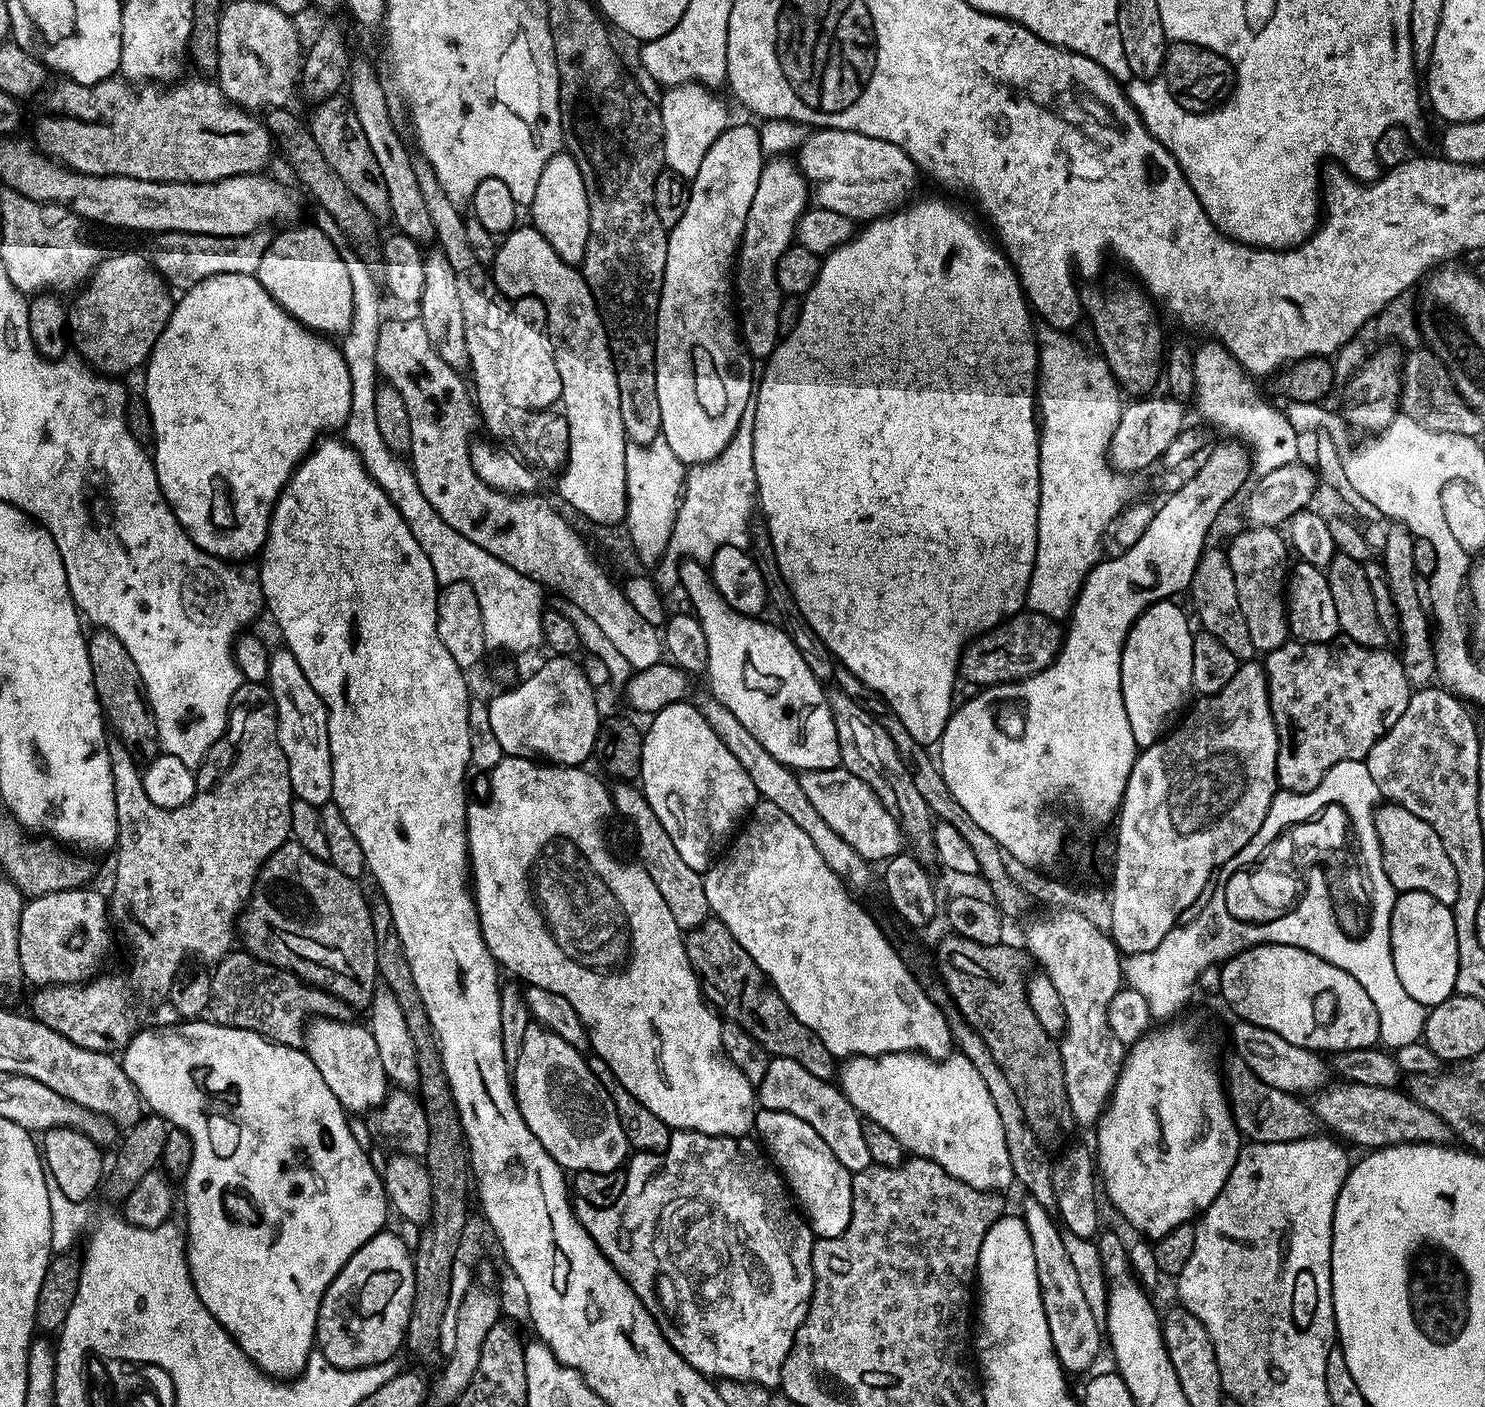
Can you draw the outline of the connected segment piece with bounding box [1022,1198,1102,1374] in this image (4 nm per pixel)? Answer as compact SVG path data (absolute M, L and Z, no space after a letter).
M1031 1198L1025 1199L1024 1212L1022 1218L1026 1222L1026 1230L1030 1230L1030 1242L1034 1245L1034 1266L1038 1266L1038 1286L1042 1292L1042 1306L1046 1310L1046 1326L1050 1326L1050 1342L1054 1342L1054 1350L1058 1362L1063 1366L1065 1373L1084 1372L1096 1359L1100 1356L1100 1344L1102 1348L1102 1324L1096 1317L1094 1312L1090 1310L1090 1306L1086 1303L1086 1294L1082 1294L1082 1285L1078 1282L1078 1273L1074 1270L1074 1265L1070 1263L1070 1254L1066 1254L1066 1245L1062 1242L1062 1228L1054 1219L1053 1213L1047 1212L1038 1202L1034 1202Z

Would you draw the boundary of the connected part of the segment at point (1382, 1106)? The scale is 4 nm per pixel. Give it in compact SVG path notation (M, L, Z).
M1347 1082L1329 1083L1314 1095L1310 1102L1310 1107L1317 1121L1336 1133L1344 1136L1354 1144L1361 1144L1364 1150L1375 1150L1377 1148L1389 1148L1391 1144L1443 1144L1449 1143L1448 1139L1453 1139L1454 1133L1434 1110L1426 1110L1418 1102L1414 1102L1407 1091L1396 1088L1383 1088L1382 1086L1366 1086Z

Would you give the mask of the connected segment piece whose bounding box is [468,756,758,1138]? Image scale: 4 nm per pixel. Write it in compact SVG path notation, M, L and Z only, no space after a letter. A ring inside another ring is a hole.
M505 756L503 760L498 762L498 766L492 768L490 775L487 777L486 798L476 798L469 803L468 863L470 865L470 887L474 893L478 918L480 919L480 929L484 935L486 946L490 950L490 954L496 959L497 965L504 970L509 968L514 975L521 976L521 978L516 978L523 981L525 985L541 988L542 990L554 990L554 994L562 994L562 998L566 998L566 1002L570 1002L570 1006L574 1006L574 1010L578 1010L578 1018L582 1018L584 1028L588 1031L588 1043L591 1051L602 1057L606 1062L606 1066L610 1066L610 1070L614 1070L618 1082L622 1082L622 1086L626 1086L626 1090L630 1090L630 1094L634 1094L634 1098L638 1098L638 1102L642 1102L642 1106L646 1106L646 1110L650 1110L650 1114L658 1117L663 1124L667 1124L669 1129L681 1132L701 1132L711 1136L747 1137L753 1131L756 1122L758 1111L757 1089L750 1082L746 1082L742 1070L738 1070L738 1066L734 1066L734 1062L730 1062L726 1050L722 1050L721 1017L710 1007L702 991L700 978L692 968L688 952L684 949L685 937L682 935L678 922L674 922L674 914L670 914L670 906L666 906L666 898L662 898L662 894L658 894L658 886L654 886L654 878L650 878L650 874L644 869L643 864L639 862L623 864L608 849L608 840L604 837L604 823L607 822L608 815L613 815L614 812L612 793L609 785L604 785L598 777L591 776L590 773L583 772L584 770L580 766L553 766L551 763L537 762L527 756ZM564 836L572 840L572 854L576 854L576 856L566 856L566 860L564 860L564 856L562 858L554 856L554 860L550 860L552 862L550 866L558 866L558 868L546 870L546 872L552 872L552 874L544 874L544 888L540 888L540 896L534 892L536 888L530 888L530 898L528 898L528 888L526 888L524 880L526 880L528 864L532 862L536 850L544 842L548 842L550 838L558 840L558 838L564 838ZM552 922L556 924L558 932L564 934L564 936L566 934L576 936L584 930L594 928L594 932L606 932L608 930L606 938L632 938L634 950L592 952L592 964L580 962L578 958L574 958L570 954L570 958L566 962L564 956L560 954L560 950L552 944L554 942L552 940L554 938Z

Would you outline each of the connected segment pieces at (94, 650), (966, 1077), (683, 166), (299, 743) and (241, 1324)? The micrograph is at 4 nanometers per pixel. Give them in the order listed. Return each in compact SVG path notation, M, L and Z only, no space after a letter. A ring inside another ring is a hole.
M96 630L87 637L88 657L96 696L100 700L100 710L111 735L120 739L128 753L137 761L153 760L161 751L160 731L156 725L156 716L148 707L148 698L144 695L144 683L138 674L138 666L130 654L126 654L126 646L114 638L114 634Z
M891 1052L885 1056L850 1056L839 1065L838 1087L844 1097L856 1107L864 1120L878 1122L894 1138L898 1138L905 1153L921 1160L933 1160L958 1182L974 1186L983 1192L1000 1192L1013 1187L1014 1177L1010 1154L1006 1154L1006 1134L1002 1134L1002 1121L998 1119L994 1098L982 1082L982 1074L970 1058L949 1054L943 1060L934 1060L918 1052Z
M677 84L669 87L665 92L668 93L658 100L664 131L664 163L667 167L673 168L684 180L691 182L698 174L698 169L702 166L702 158L706 158L710 146L714 146L715 140L729 126L728 108L716 97L717 93L713 89L706 88L703 84Z
M277 647L268 657L268 679L266 681L270 694L276 703L276 721L278 722L278 742L282 746L282 754L286 754L286 766L290 770L290 786L293 797L302 802L310 802L323 806L332 800L332 755L330 754L330 738L328 737L328 711L318 698L318 690L310 686L310 678L302 674L302 666L298 666L298 658L290 649Z
M188 1018L188 1019L185 1019L185 1020L184 1020L184 1021L183 1021L183 1022L176 1022L176 1023L180 1023L180 1024L168 1024L168 1025L166 1025L166 1026L165 1026L165 1028L147 1028L147 1026L144 1026L144 1027L141 1027L141 1028L140 1028L140 1029L139 1029L139 1031L137 1031L137 1033L136 1033L136 1035L135 1035L135 1036L133 1036L133 1038L132 1038L132 1040L131 1040L131 1042L129 1042L129 1043L128 1043L128 1045L127 1045L127 1046L125 1046L125 1047L124 1047L124 1049L123 1049L123 1050L122 1050L122 1063L123 1063L123 1065L124 1065L124 1069L125 1069L125 1070L126 1070L126 1078L130 1078L130 1082L134 1082L134 1086L135 1086L135 1087L136 1087L136 1089L137 1089L137 1090L139 1090L139 1092L140 1092L140 1098L141 1098L141 1101L143 1101L143 1103L144 1103L144 1104L145 1104L145 1105L147 1105L147 1107L148 1107L148 1104L149 1104L149 1106L150 1106L150 1107L152 1107L152 1108L149 1108L149 1109L151 1109L151 1111L152 1111L152 1112L153 1112L153 1113L155 1113L155 1115L158 1115L158 1116L160 1116L160 1117L161 1117L161 1118L163 1118L163 1119L164 1119L164 1120L167 1120L167 1121L168 1121L168 1123L169 1123L169 1125L171 1125L171 1127L173 1127L173 1128L181 1128L181 1129L182 1129L182 1130L183 1130L183 1131L184 1131L184 1132L185 1132L185 1134L187 1134L187 1135L188 1135L188 1136L189 1136L189 1138L190 1138L190 1142L191 1142L191 1143L192 1143L192 1144L193 1144L193 1158L192 1158L192 1161L191 1161L191 1162L190 1162L190 1166L189 1166L189 1170L188 1170L188 1175L187 1175L187 1176L186 1176L186 1177L185 1177L185 1178L184 1178L184 1179L183 1179L183 1180L182 1180L182 1186L184 1186L184 1212L185 1212L185 1214L186 1214L186 1215L188 1215L188 1228L187 1228L187 1224L186 1224L186 1251L187 1251L187 1253L188 1253L188 1269L189 1269L189 1270L190 1270L190 1274L191 1274L191 1275L192 1275L192 1285L193 1285L193 1286L194 1286L194 1290L195 1290L195 1291L196 1291L196 1293L197 1293L197 1294L198 1294L198 1298L199 1298L199 1299L200 1299L200 1301L201 1301L201 1302L202 1302L202 1306L206 1306L206 1310L210 1310L210 1314L214 1314L214 1318L215 1318L215 1319L216 1319L216 1320L217 1320L217 1322L218 1322L218 1323L219 1323L219 1324L220 1324L220 1325L222 1325L222 1327L223 1327L223 1328L225 1328L225 1330L226 1330L226 1331L227 1331L227 1332L228 1332L228 1333L229 1333L229 1334L231 1334L231 1335L232 1335L232 1337L233 1337L233 1338L234 1338L234 1342L238 1342L238 1346L239 1346L239 1347L240 1347L240 1348L241 1348L241 1349L242 1349L242 1350L243 1350L243 1351L244 1351L244 1353L245 1353L245 1354L247 1354L247 1355L248 1355L248 1357L250 1357L250 1358L251 1358L251 1359L252 1359L252 1361L253 1361L253 1362L254 1362L254 1363L256 1363L256 1366L257 1366L257 1367L258 1367L258 1368L260 1368L260 1369L262 1369L262 1370L263 1370L263 1371L264 1371L264 1372L265 1372L265 1373L266 1373L266 1375L268 1375L268 1376L270 1376L270 1377L273 1377L273 1378L295 1378L295 1377L297 1377L297 1376L299 1376L299 1375L301 1375L301 1373L303 1373L303 1370L304 1370L304 1367L305 1367L305 1366L306 1366L306 1362L307 1362L307 1361L308 1361L308 1356L309 1356L309 1355L310 1355L310 1353L311 1353L311 1352L313 1352L313 1351L314 1351L314 1345L315 1345L315 1344L316 1344L316 1319L317 1319L317 1318L318 1318L318 1310L319 1310L319 1309L320 1309L320 1303L321 1303L321 1302L322 1302L322 1298L323 1298L323 1297L324 1297L324 1295L325 1295L325 1294L326 1294L326 1290L327 1290L327 1289L328 1289L328 1287L329 1287L329 1286L330 1286L330 1282L334 1282L334 1278L335 1278L335 1277L336 1277L336 1276L337 1276L337 1274L339 1274L339 1272L341 1272L341 1270L342 1270L342 1269L343 1269L343 1268L344 1268L344 1267L345 1267L345 1266L346 1266L346 1262L347 1262L347 1261L348 1261L348 1259L350 1259L350 1257L352 1257L352 1255L354 1255L354 1253L356 1253L356 1251L357 1251L357 1250L358 1250L358 1249L359 1249L359 1248L361 1248L361 1247L362 1247L362 1246L366 1246L366 1242L370 1242L370 1238L374 1238L374 1237L375 1237L375 1236L377 1236L377 1234L378 1234L378 1233L379 1233L379 1232L382 1232L382 1231L385 1231L385 1228L386 1228L386 1225L387 1225L387 1224L384 1224L384 1223L386 1223L386 1222L387 1222L387 1220L388 1220L388 1216L389 1216L389 1217L390 1217L390 1205L389 1205L389 1203L388 1203L388 1195L386 1195L386 1193L385 1193L385 1192L384 1192L384 1181L383 1181L383 1179L382 1179L382 1176L381 1176L381 1173L380 1173L380 1172L379 1172L379 1171L378 1171L378 1168L377 1168L377 1165L376 1165L376 1168L375 1168L375 1166L374 1166L374 1165L372 1165L372 1164L371 1164L371 1162L370 1162L370 1161L368 1161L368 1155L369 1155L369 1153L368 1153L368 1152L367 1152L367 1151L366 1151L366 1150L365 1150L365 1149L364 1149L364 1148L363 1148L363 1147L362 1147L362 1146L358 1146L358 1142L357 1142L357 1141L356 1141L356 1139L355 1139L355 1138L354 1138L354 1137L353 1137L353 1135L352 1135L352 1134L350 1134L350 1126L349 1126L349 1125L348 1125L348 1119L349 1119L349 1117L348 1117L348 1116L347 1116L347 1115L346 1115L346 1113L345 1113L345 1110L344 1110L344 1107L342 1107L342 1105L341 1105L341 1104L340 1104L340 1103L339 1103L339 1102L338 1102L338 1098L334 1098L334 1094L330 1094L330 1086L326 1086L326 1081L324 1081L324 1079L323 1079L323 1078L322 1078L322 1074L318 1074L318 1066L314 1066L314 1062L313 1062L313 1061L312 1061L312 1060L311 1060L311 1059L310 1059L310 1057L309 1057L309 1056L308 1056L308 1053L307 1053L307 1051L304 1051L304 1050L301 1050L301 1049L298 1049L298 1048L291 1048L291 1047L290 1047L290 1046L286 1046L286 1045L285 1045L285 1044L274 1044L274 1043L272 1043L272 1041L271 1041L271 1040L267 1040L267 1038L265 1038L265 1037L264 1037L264 1036L259 1036L259 1035L258 1035L258 1034L254 1034L254 1033L253 1033L253 1032L251 1032L251 1031L250 1031L250 1030L242 1030L242 1029L241 1029L241 1028L231 1028L231 1027L230 1027L230 1026L226 1026L226 1025L225 1025L225 1024L217 1024L217 1023L215 1023L215 1022L213 1022L213 1021L212 1021L212 1020L211 1020L211 1019L208 1019L208 1018Z

